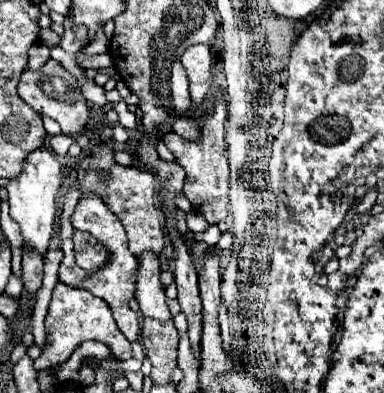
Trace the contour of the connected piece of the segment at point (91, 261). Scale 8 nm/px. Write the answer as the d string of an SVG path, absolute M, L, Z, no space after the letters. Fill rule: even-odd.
M77 232L73 234L73 242L75 242L75 262L93 272L97 270L105 260L107 260L107 252L105 248L87 232ZM99 244L99 246L97 246Z

